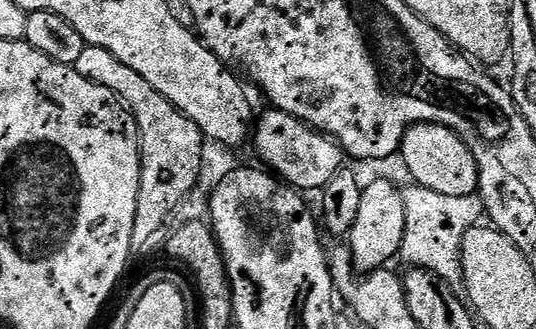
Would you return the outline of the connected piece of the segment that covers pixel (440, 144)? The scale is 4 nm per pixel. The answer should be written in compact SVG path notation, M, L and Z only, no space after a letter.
M432 122L409 125L404 132L399 157L404 158L405 168L412 173L411 181L422 188L430 188L430 192L442 192L442 196L470 196L480 189L480 173L470 148L454 131L444 126L435 126Z

